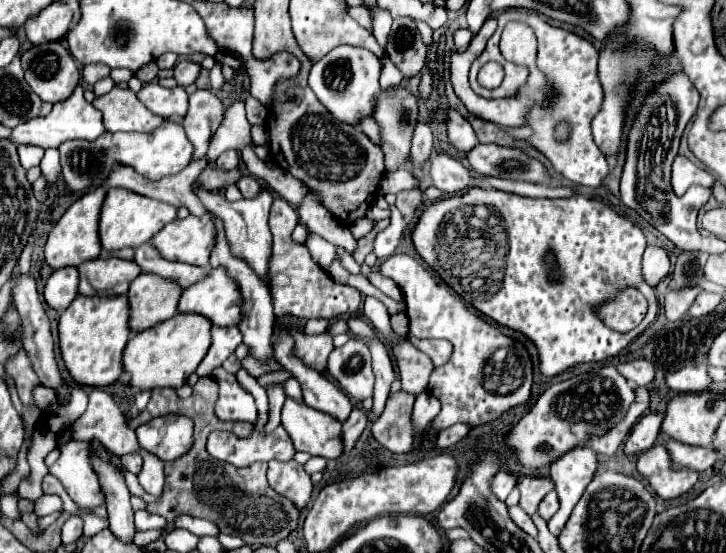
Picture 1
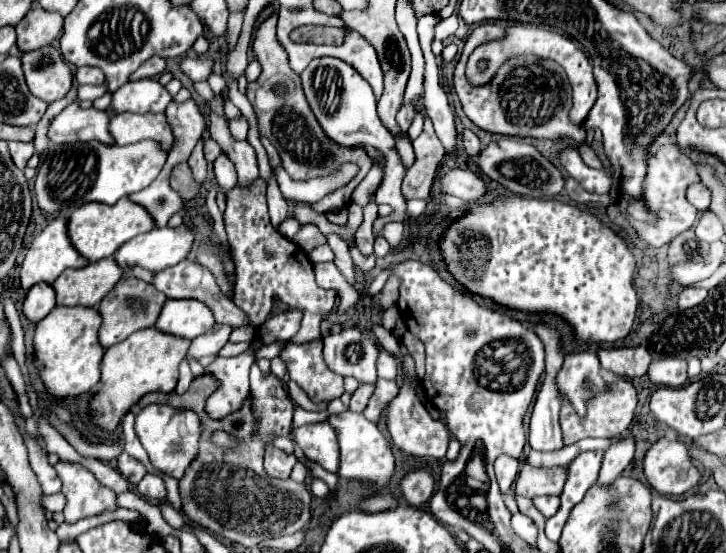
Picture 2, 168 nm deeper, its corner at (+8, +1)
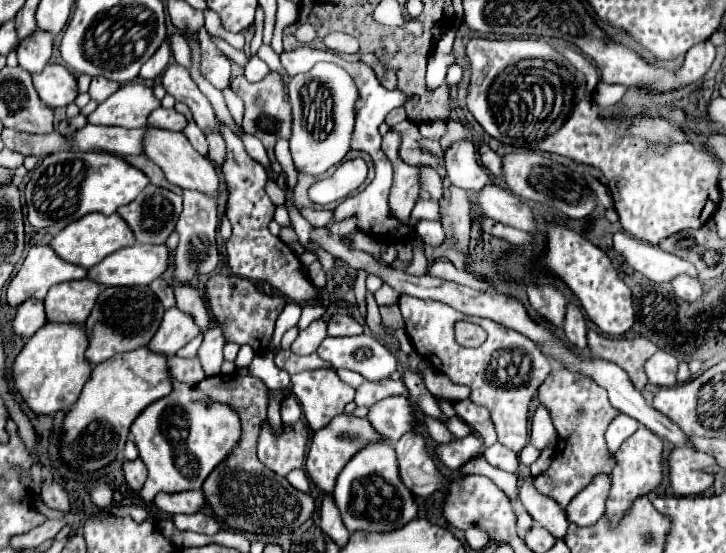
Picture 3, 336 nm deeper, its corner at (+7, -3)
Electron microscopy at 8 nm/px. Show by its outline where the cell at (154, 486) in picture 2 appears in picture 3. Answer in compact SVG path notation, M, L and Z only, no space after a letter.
M181 491L181 493L157 493L153 503L173 515L173 513L197 513L205 507L203 491Z

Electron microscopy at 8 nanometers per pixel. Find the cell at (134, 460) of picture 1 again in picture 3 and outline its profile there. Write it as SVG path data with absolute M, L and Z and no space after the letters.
M135 459L135 461L125 461L123 463L123 473L125 473L125 481L129 485L131 491L141 491L141 487L145 485L145 479L147 479L147 467L141 459Z

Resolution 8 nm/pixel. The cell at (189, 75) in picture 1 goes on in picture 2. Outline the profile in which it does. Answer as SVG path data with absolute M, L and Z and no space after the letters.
M186 57L182 59L180 69L192 79L192 81L208 81L208 77L214 71L214 59L206 57Z

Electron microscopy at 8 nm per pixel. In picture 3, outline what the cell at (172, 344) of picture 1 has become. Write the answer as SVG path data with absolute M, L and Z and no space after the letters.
M139 347L129 353L113 355L105 363L93 367L91 379L81 391L75 407L67 413L63 421L63 459L77 469L97 471L121 455L123 445L129 435L129 427L135 417L153 401L169 395L173 391L173 379L169 375L169 357L163 353L153 353L147 347Z

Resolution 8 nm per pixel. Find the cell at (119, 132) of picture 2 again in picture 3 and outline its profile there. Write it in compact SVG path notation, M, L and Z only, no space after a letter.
M145 125L145 137L143 137L143 155L149 157L151 161L155 161L165 177L183 187L183 189L201 189L207 191L209 195L217 195L217 187L219 187L219 175L215 165L207 159L201 157L197 151L193 151L189 139L183 133L175 133L175 131L167 131L167 129L159 129L159 127L147 127Z

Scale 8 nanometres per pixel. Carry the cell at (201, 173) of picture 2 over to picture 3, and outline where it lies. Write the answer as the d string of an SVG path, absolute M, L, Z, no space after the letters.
M185 189L183 191L183 213L177 221L177 233L179 233L179 245L175 249L175 281L193 281L199 275L209 275L219 261L217 243L215 243L215 231L217 231L217 203L213 195L207 195L203 191Z

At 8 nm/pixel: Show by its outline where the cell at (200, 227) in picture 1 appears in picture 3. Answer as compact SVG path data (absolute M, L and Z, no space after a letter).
M131 245L89 269L87 279L101 285L149 285L167 271L169 261L167 245Z

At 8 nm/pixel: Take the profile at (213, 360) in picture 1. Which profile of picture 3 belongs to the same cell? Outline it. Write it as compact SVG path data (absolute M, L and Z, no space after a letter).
M213 325L205 337L203 337L203 343L199 347L199 361L203 365L203 371L205 375L219 375L219 369L221 369L221 363L223 363L223 347L225 347L225 335L221 331L221 327Z

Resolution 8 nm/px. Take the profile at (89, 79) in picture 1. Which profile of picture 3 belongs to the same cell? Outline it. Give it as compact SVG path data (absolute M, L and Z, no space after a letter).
M93 77L91 79L91 87L89 87L89 95L91 95L91 99L95 99L95 101L101 103L109 95L113 95L117 89L119 89L117 83L113 83L113 81L105 79L105 77Z

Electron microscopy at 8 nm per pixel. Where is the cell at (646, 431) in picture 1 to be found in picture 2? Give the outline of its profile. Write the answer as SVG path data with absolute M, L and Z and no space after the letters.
M622 439L614 447L610 447L604 455L602 469L596 483L602 487L608 487L610 483L614 483L616 477L620 477L622 471L628 467L632 457L634 457L634 439Z

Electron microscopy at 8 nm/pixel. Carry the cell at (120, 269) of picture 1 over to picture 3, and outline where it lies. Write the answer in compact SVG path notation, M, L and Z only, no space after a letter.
M91 279L65 281L65 283L51 287L45 297L47 321L85 323L101 289L103 289L103 285L99 285Z

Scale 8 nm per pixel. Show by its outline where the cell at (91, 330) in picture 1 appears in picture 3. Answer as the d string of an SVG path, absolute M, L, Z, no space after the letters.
M47 321L33 337L27 339L13 363L13 379L19 393L35 413L49 415L73 407L85 383L91 379L91 365L85 357L87 347L89 337L83 323Z

